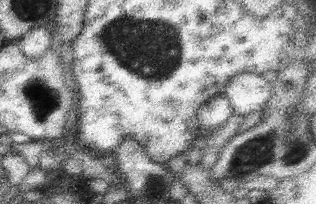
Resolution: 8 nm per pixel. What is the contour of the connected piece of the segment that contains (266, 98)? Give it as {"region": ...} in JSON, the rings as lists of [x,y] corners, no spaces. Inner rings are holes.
{"region":[[[241,72],[226,82],[224,94],[229,98],[234,113],[242,117],[263,109],[271,99],[272,88],[273,83],[262,75]]]}

